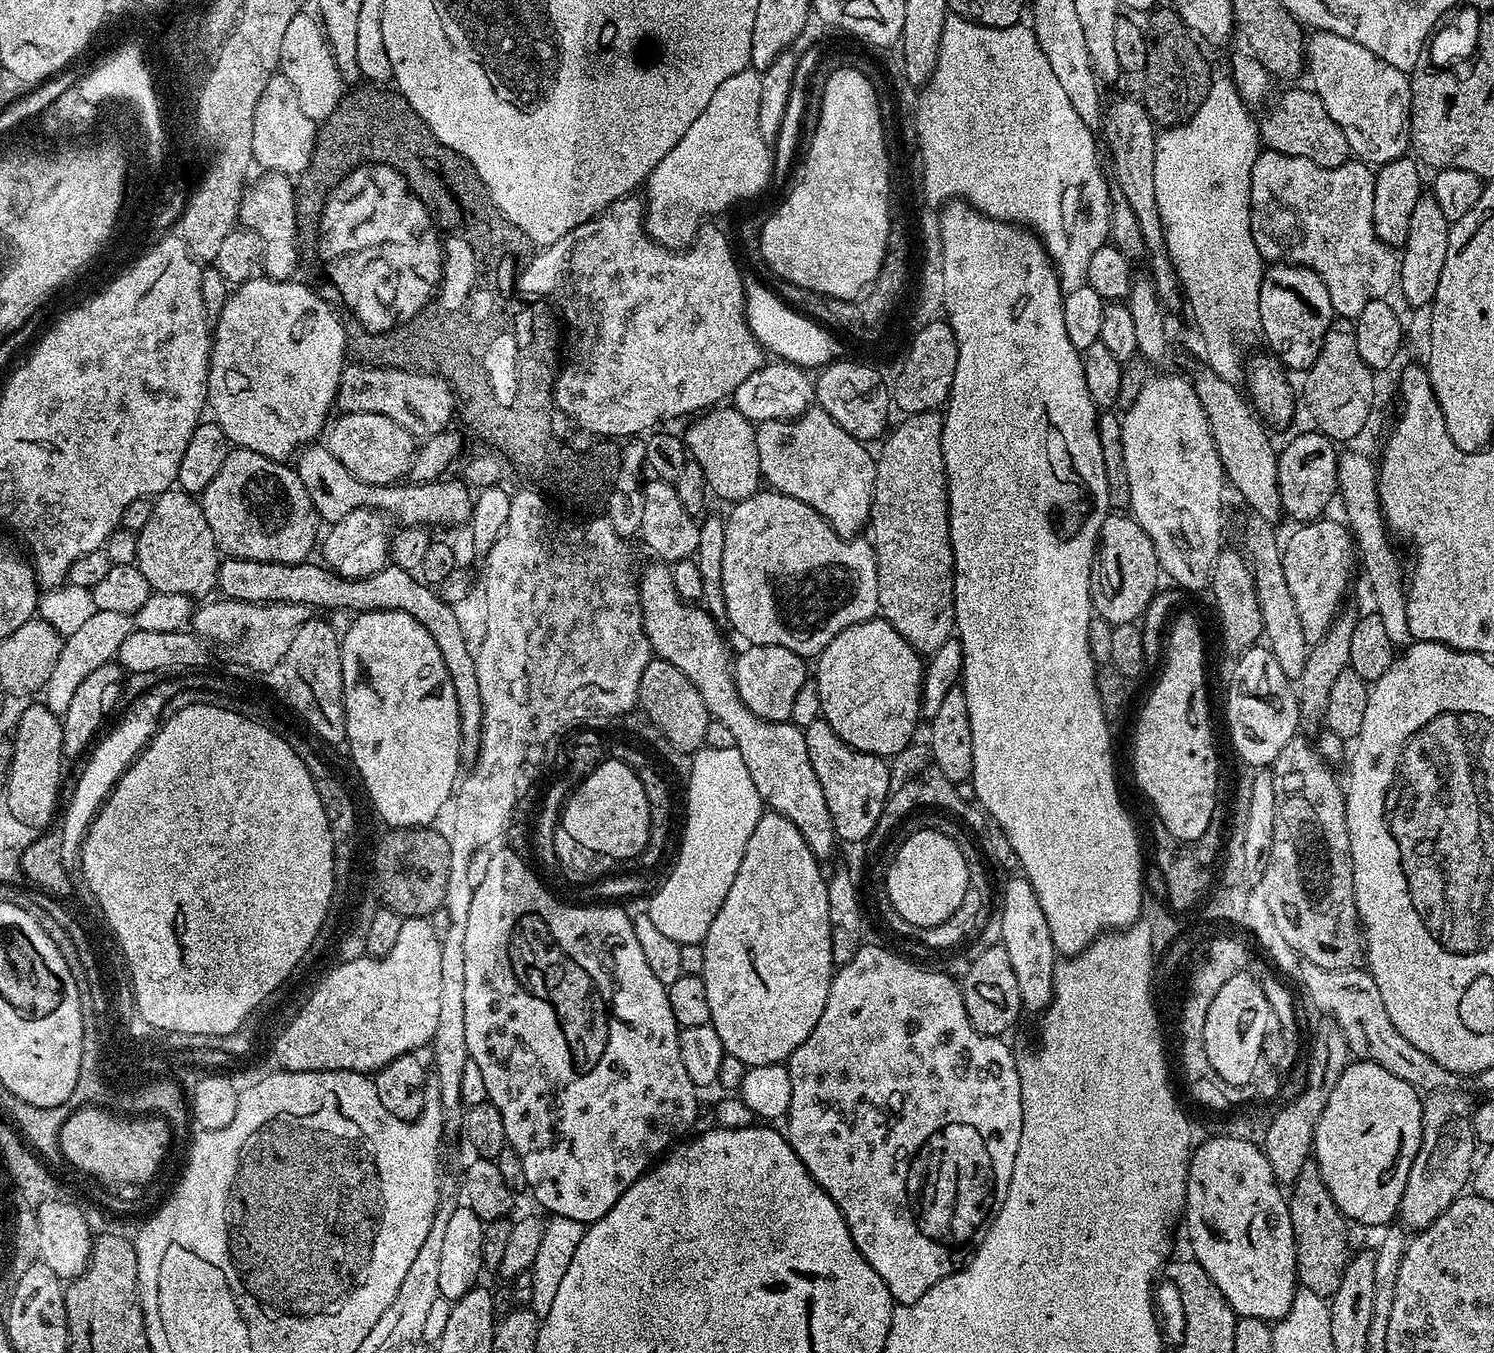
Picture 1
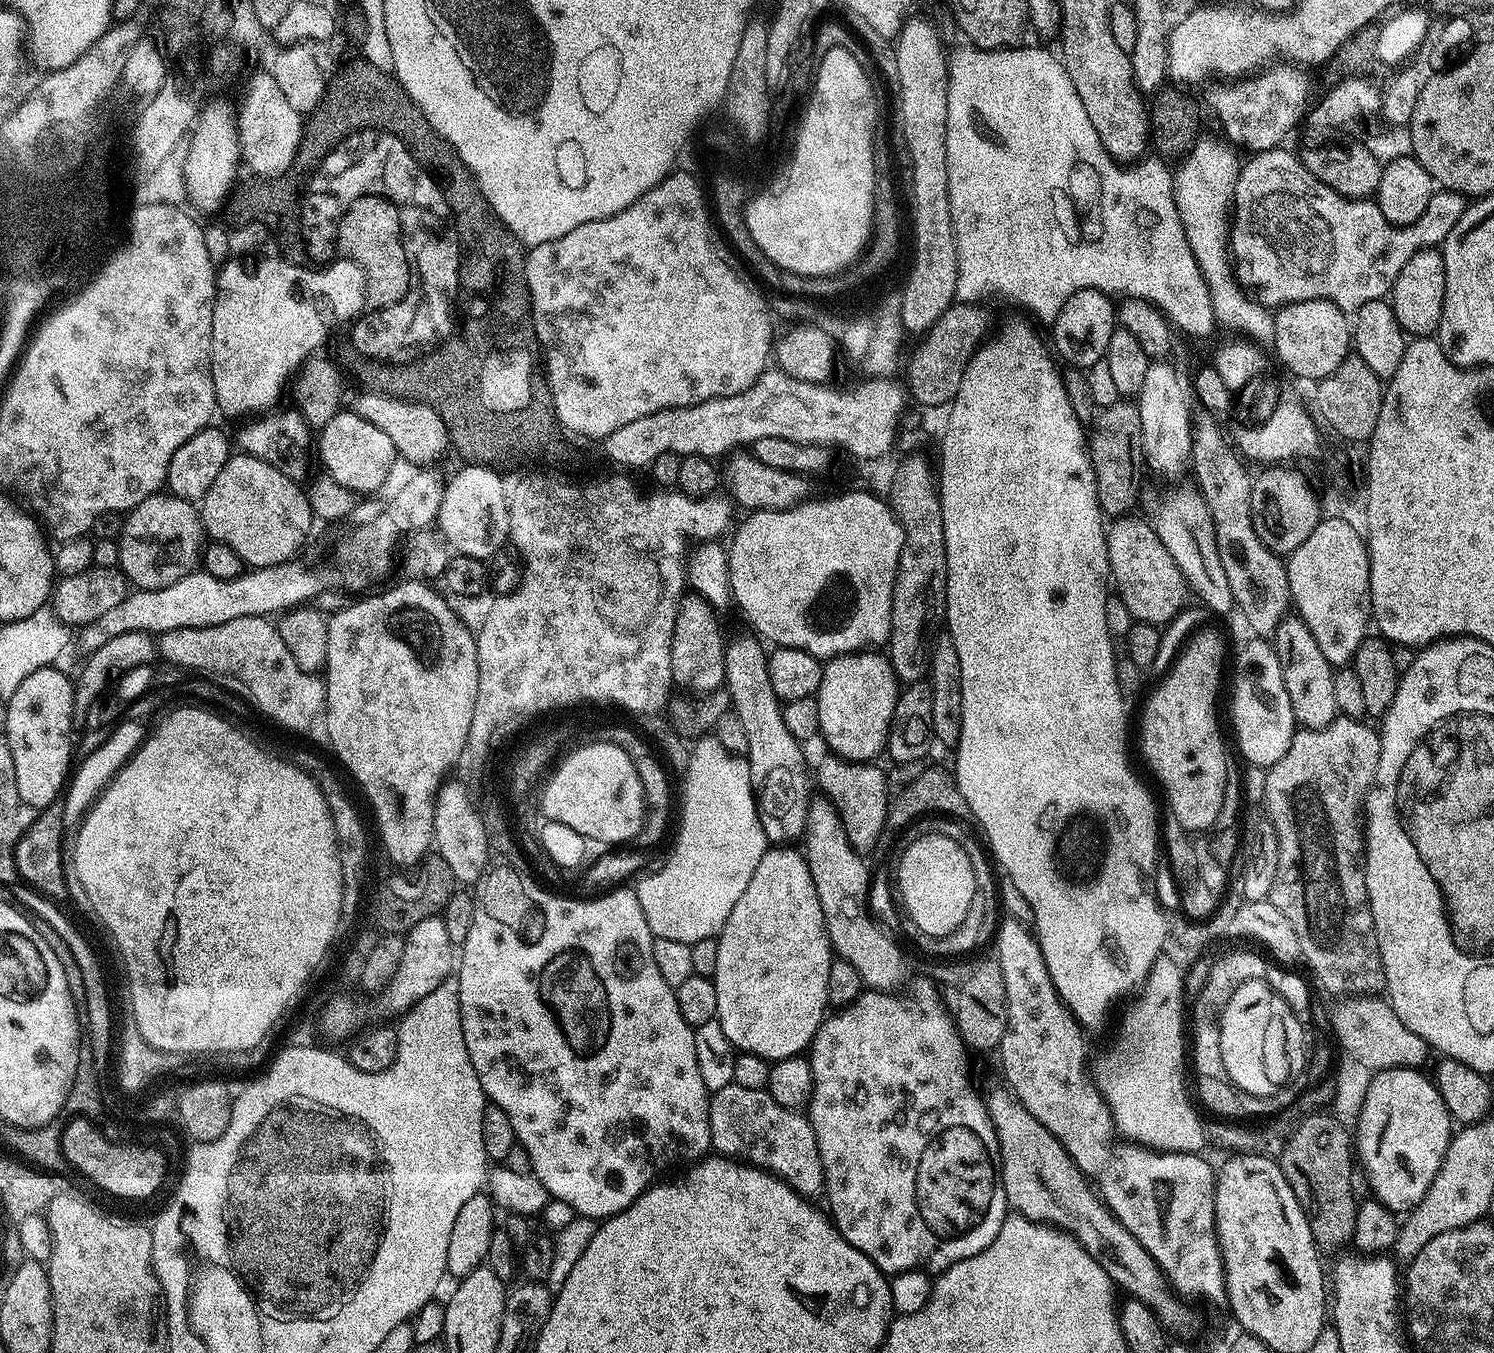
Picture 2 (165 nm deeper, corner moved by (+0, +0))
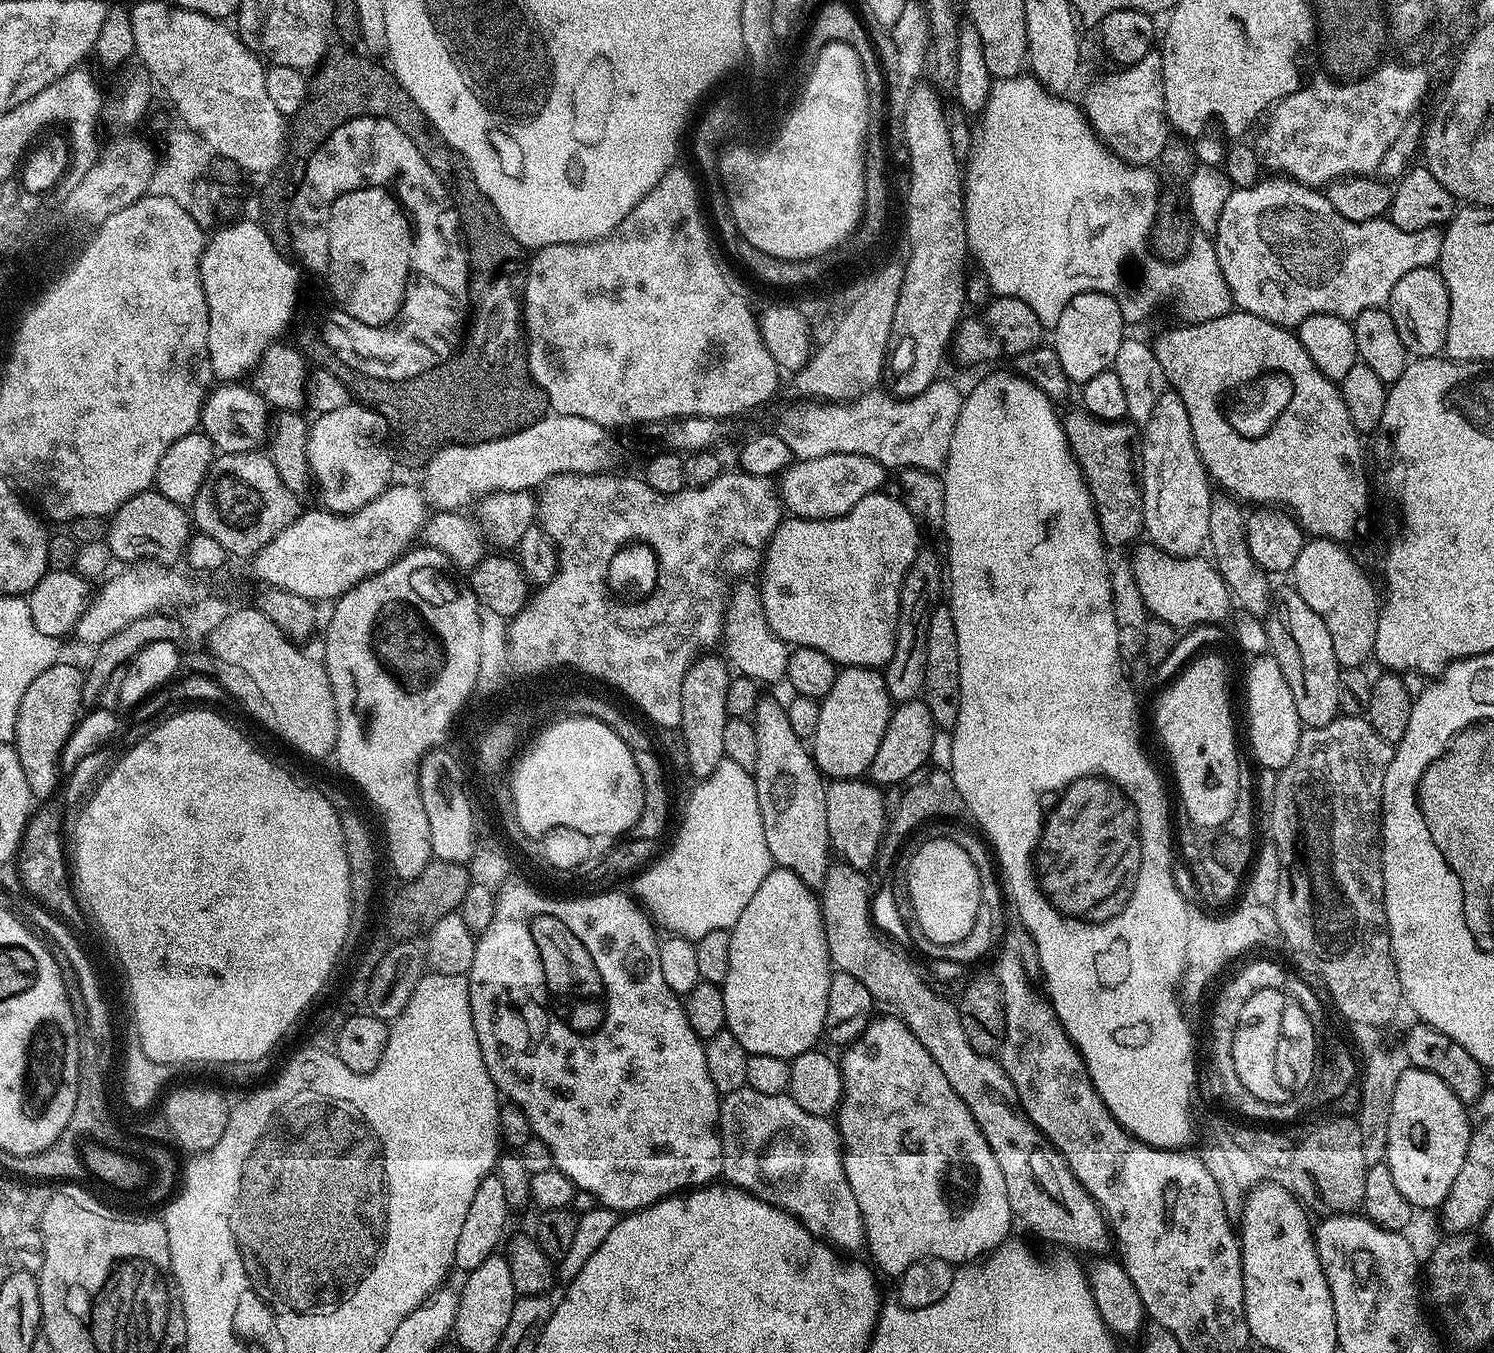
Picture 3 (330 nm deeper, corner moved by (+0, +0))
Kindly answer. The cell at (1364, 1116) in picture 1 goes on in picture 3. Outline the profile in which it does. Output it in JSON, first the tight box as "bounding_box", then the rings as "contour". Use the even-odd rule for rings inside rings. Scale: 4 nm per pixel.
{"bounding_box":[1386,1066,1474,1209],"contour":[[[1409,1066],[1398,1080],[1394,1089],[1393,1110],[1386,1122],[1388,1128],[1386,1163],[1390,1174],[1394,1174],[1394,1186],[1402,1190],[1402,1198],[1406,1198],[1406,1202],[1410,1202],[1413,1209],[1439,1209],[1450,1194],[1454,1178],[1466,1161],[1467,1147],[1470,1146],[1474,1129],[1473,1122],[1468,1121],[1468,1112],[1469,1109],[1456,1097],[1454,1090],[1450,1090],[1450,1086],[1442,1082],[1442,1078],[1426,1070]]]}

